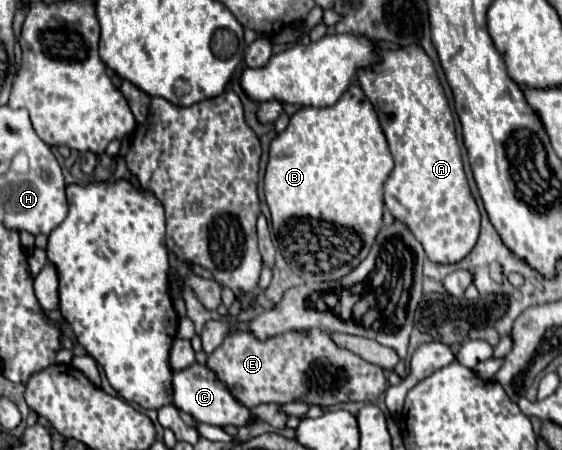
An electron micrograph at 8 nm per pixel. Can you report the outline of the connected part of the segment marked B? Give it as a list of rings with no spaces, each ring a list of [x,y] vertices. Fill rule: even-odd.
[[[352,82],[334,106],[306,106],[290,118],[288,128],[270,144],[264,194],[272,214],[272,230],[280,244],[280,254],[294,274],[304,282],[340,280],[366,258],[382,226],[384,182],[392,168],[394,160],[378,124],[378,116],[358,82]]]

